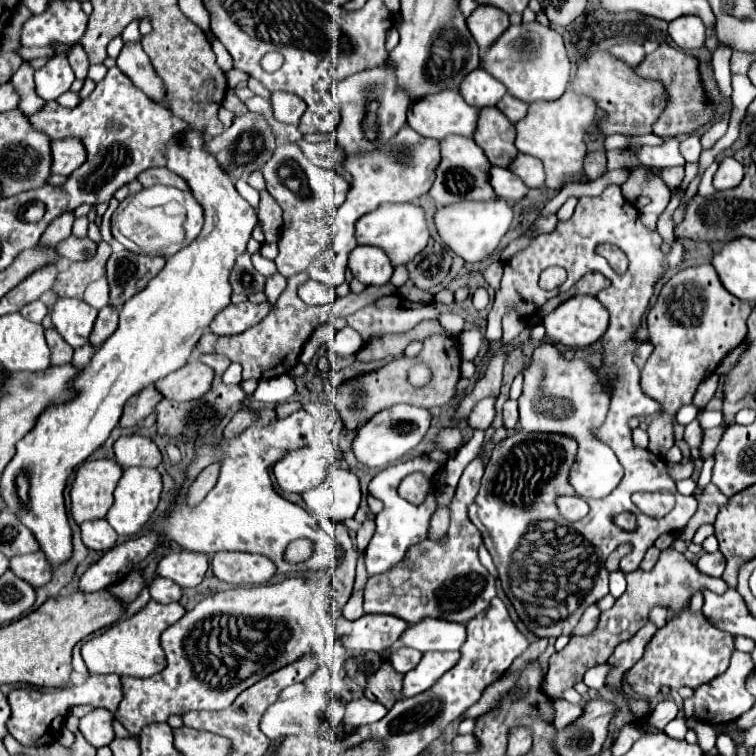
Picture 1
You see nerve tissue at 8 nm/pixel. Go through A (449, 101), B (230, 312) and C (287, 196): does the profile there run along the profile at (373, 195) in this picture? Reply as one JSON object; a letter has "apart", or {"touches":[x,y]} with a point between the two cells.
{"A":{"touches":[422,134]},"B":"apart","C":{"touches":[344,200]}}

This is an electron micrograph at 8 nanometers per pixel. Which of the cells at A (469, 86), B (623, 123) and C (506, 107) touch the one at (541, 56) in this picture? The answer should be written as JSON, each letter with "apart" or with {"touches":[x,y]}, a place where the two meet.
{"A":{"touches":[496,78]},"B":{"touches":[569,79]},"C":{"touches":[518,98]}}

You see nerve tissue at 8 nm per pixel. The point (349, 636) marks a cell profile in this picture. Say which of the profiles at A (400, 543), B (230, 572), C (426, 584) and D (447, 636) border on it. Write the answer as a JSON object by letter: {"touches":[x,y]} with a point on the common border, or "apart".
{"A":"apart","B":"apart","C":{"touches":[389,614]},"D":{"touches":[402,634]}}

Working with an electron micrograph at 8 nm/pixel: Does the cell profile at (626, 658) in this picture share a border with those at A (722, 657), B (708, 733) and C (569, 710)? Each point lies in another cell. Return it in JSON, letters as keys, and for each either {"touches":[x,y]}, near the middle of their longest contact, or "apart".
{"A":{"touches":[641,657]},"B":"apart","C":"apart"}

